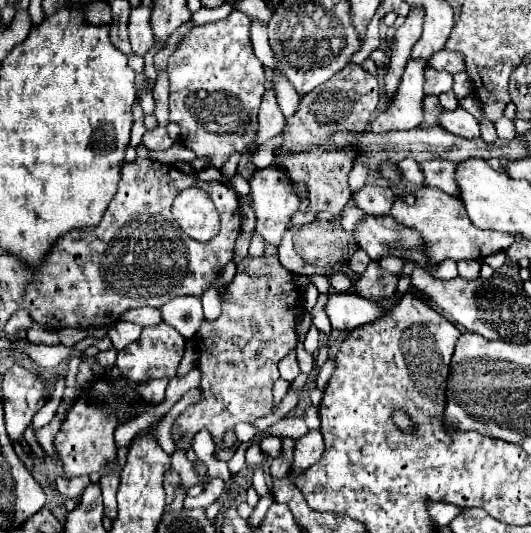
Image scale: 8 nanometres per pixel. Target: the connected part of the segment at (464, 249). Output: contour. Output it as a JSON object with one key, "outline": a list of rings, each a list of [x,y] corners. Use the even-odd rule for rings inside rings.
{"outline":[[[422,186],[416,192],[416,204],[414,206],[408,206],[406,202],[396,200],[390,214],[396,220],[396,224],[412,228],[414,232],[420,234],[420,238],[424,242],[424,252],[426,252],[426,256],[432,264],[438,264],[438,262],[448,260],[448,258],[456,260],[456,262],[458,260],[468,260],[468,258],[470,260],[480,260],[480,258],[492,256],[496,252],[504,252],[514,242],[514,234],[510,234],[510,232],[476,228],[468,220],[460,200],[456,196],[440,192],[438,188]]]}

